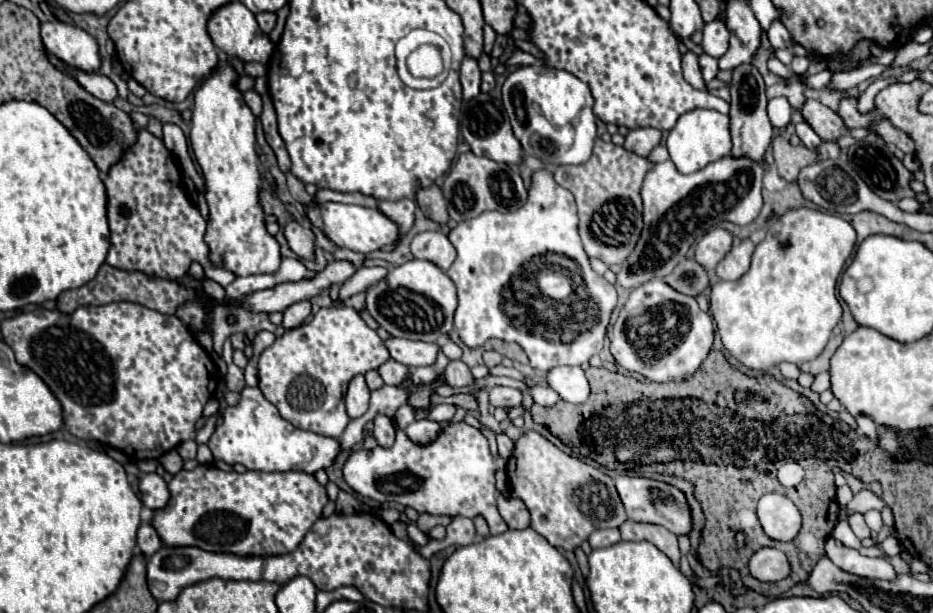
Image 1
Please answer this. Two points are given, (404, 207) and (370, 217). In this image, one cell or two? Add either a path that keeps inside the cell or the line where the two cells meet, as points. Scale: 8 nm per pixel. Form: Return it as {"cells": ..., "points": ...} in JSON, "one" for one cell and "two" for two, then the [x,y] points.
{"cells":"two","points":[[378,207],[383,214],[386,214],[393,222],[399,225],[400,234],[398,242]]}

